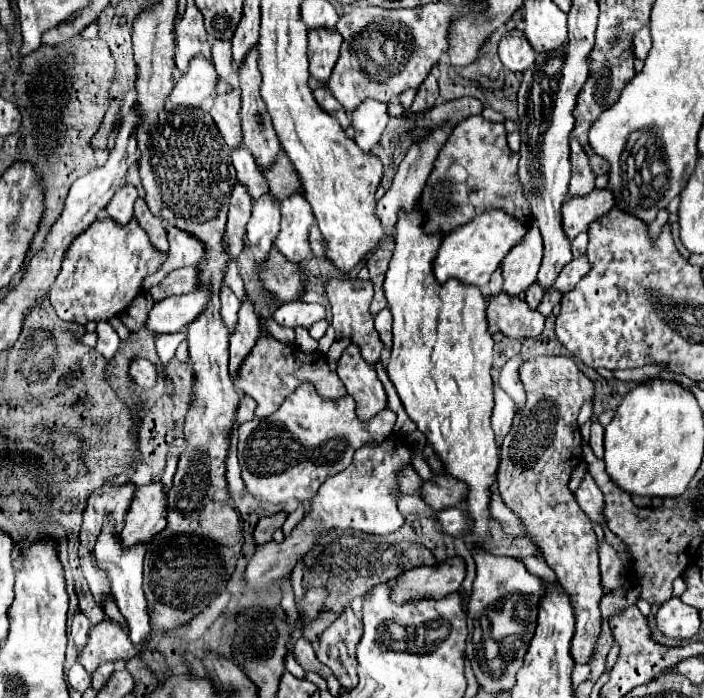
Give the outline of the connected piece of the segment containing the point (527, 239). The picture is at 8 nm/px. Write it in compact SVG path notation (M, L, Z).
M528 227L524 239L512 247L504 257L504 291L508 295L520 295L532 283L536 283L536 273L542 261L542 237L538 227Z

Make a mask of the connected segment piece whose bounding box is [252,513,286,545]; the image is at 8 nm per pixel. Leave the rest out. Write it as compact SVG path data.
M276 513L272 517L260 517L254 531L252 531L252 537L254 537L254 543L256 545L264 545L268 541L272 541L272 533L274 529L282 527L282 523L286 521L286 513Z

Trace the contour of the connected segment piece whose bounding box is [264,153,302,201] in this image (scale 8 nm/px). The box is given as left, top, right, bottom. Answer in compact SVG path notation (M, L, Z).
M282 153L276 163L264 173L264 177L268 179L268 185L270 185L270 191L280 199L284 201L288 195L292 193L300 193L302 191L302 185L300 185L300 179L296 175L296 169L292 167L292 163L288 163L288 157Z

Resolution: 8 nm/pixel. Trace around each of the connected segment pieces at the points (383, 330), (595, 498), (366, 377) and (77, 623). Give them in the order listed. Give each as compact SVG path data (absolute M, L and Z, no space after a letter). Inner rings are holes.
M388 307L374 317L374 327L376 327L378 335L380 335L380 341L390 351L392 349L392 313L390 313Z
M586 471L586 475L584 475L584 479L582 479L580 487L576 489L574 497L576 497L578 505L582 507L582 511L586 511L586 515L588 515L592 521L600 523L602 527L606 525L602 491L596 487L596 483L594 483L594 479L590 477L590 473L588 473L588 471Z
M354 343L346 347L338 359L338 375L356 401L356 415L360 419L368 421L386 407L386 391L376 377L374 365L362 359L360 349Z
M76 613L70 625L70 631L78 649L84 647L84 641L88 641L88 629L90 629L90 621L82 613Z

